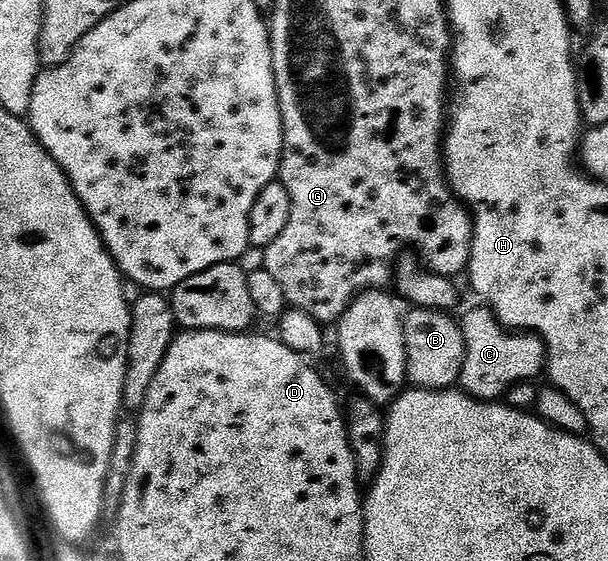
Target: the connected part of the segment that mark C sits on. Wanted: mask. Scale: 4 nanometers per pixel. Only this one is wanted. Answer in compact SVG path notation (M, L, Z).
M476 306L459 319L465 342L465 360L459 387L472 399L501 401L517 383L540 380L540 375L542 378L547 367L545 343L538 335L504 327L488 307Z

